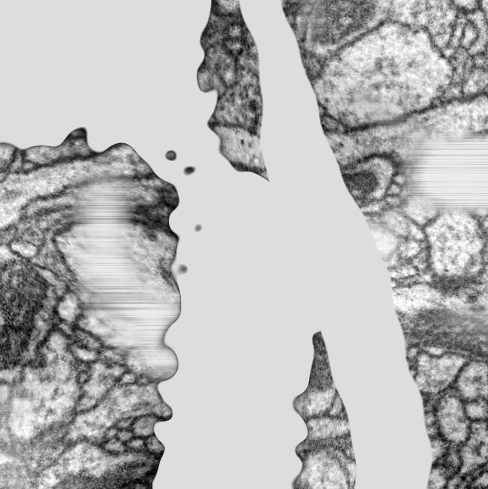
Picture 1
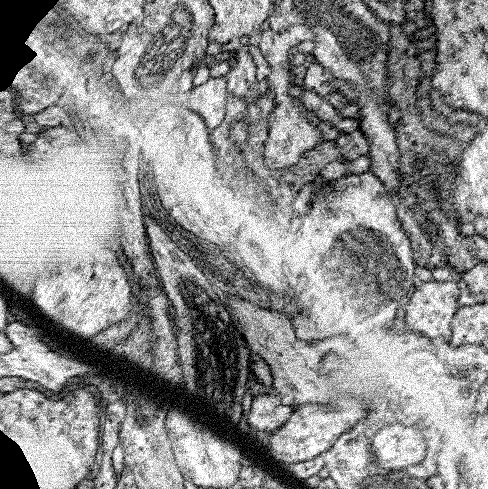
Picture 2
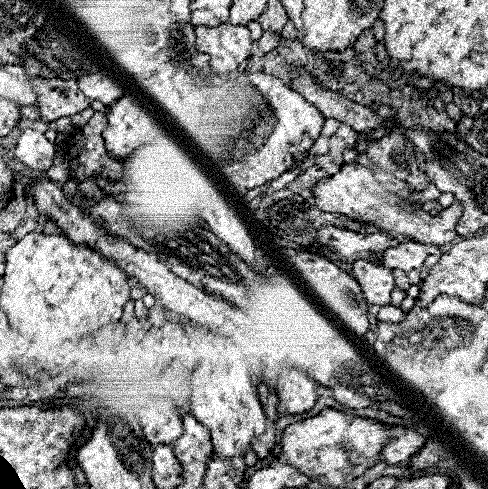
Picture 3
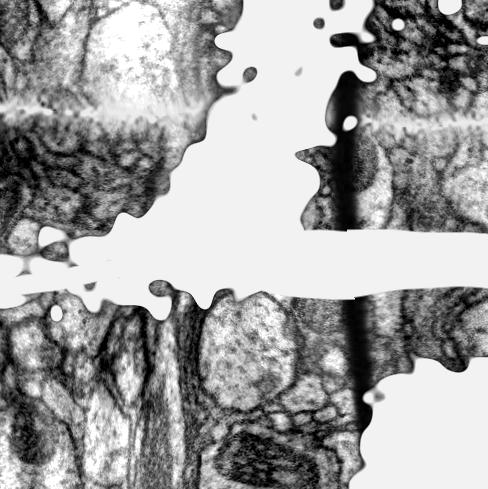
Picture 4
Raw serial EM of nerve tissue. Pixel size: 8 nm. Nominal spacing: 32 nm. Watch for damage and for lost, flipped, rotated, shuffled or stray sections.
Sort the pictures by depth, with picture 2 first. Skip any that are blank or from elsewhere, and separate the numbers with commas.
2, 4, 3, 1

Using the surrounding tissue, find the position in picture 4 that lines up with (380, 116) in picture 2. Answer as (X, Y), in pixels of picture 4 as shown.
(395, 330)

